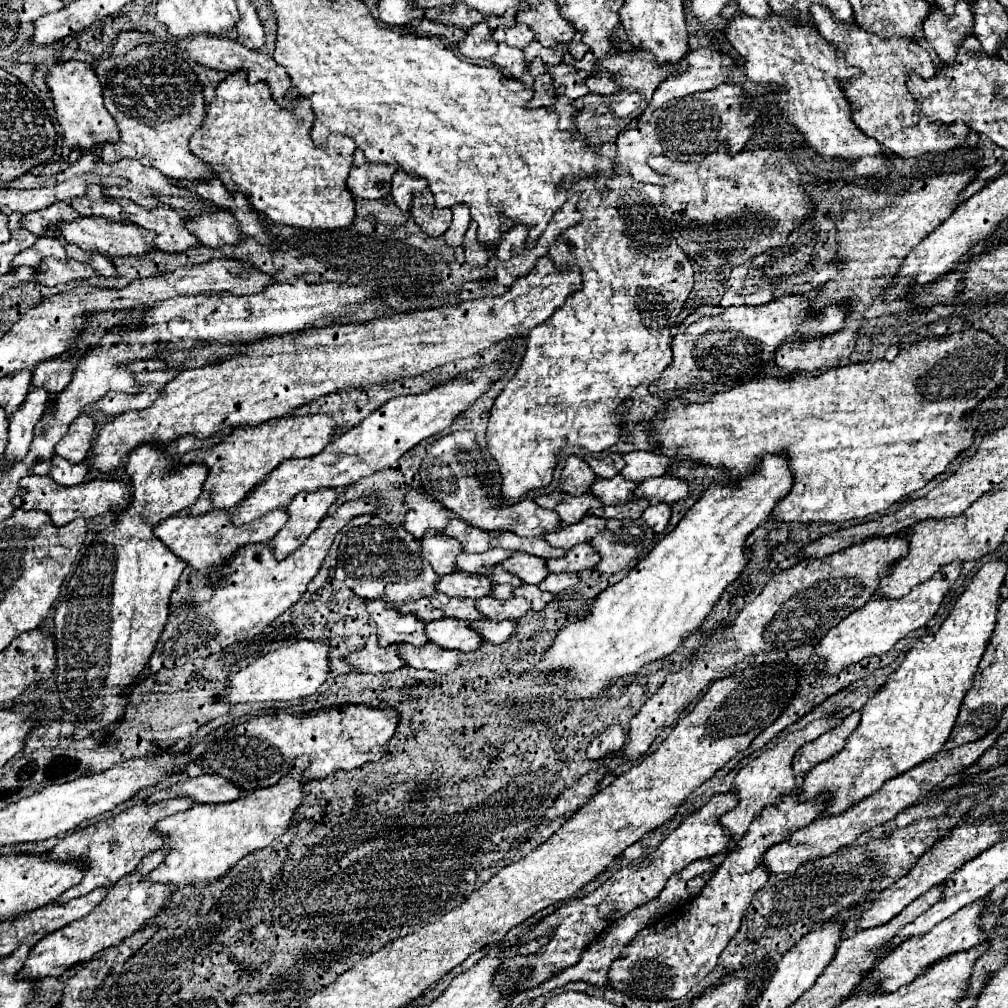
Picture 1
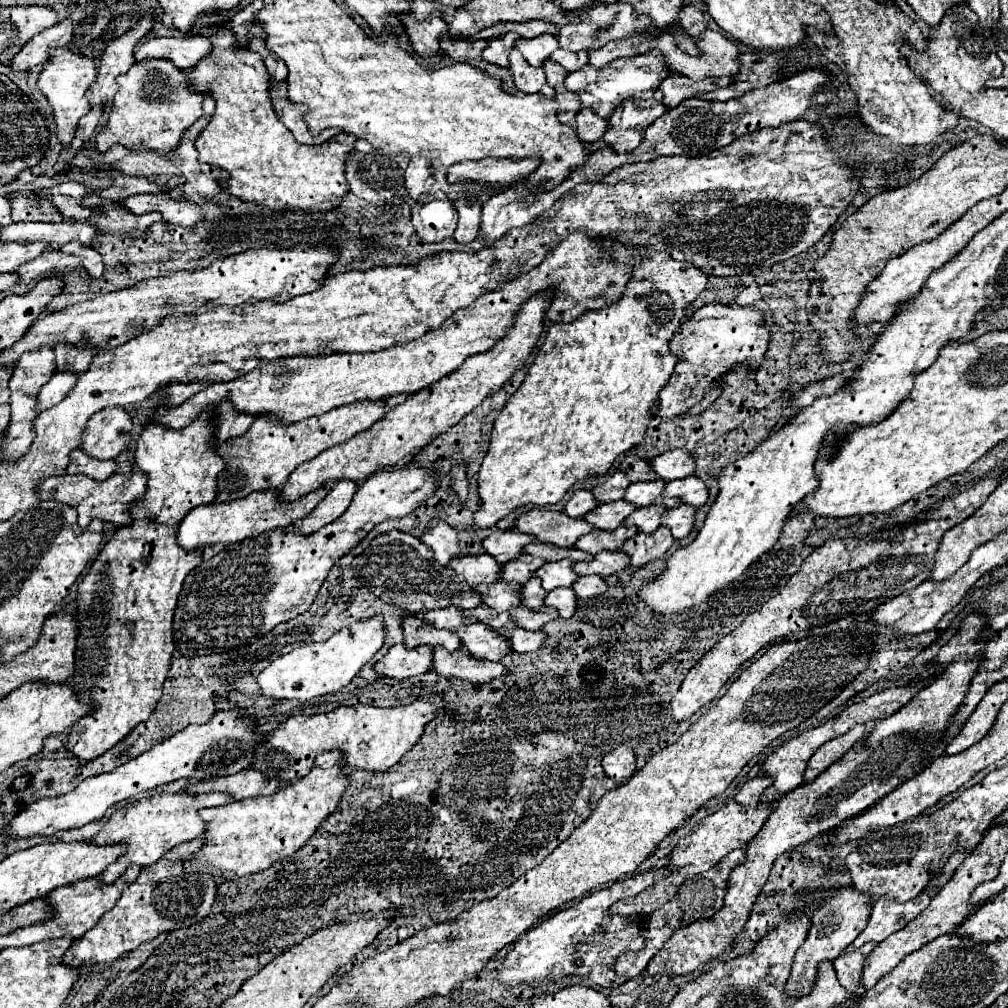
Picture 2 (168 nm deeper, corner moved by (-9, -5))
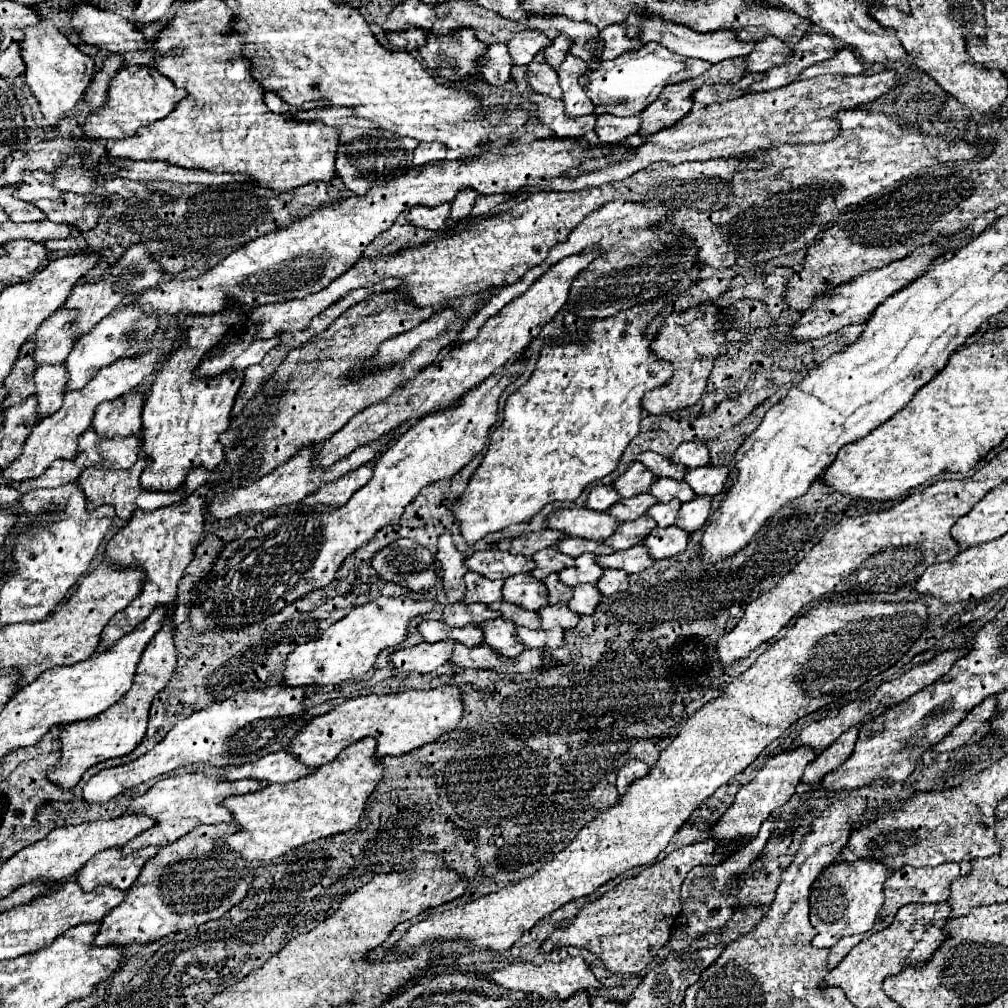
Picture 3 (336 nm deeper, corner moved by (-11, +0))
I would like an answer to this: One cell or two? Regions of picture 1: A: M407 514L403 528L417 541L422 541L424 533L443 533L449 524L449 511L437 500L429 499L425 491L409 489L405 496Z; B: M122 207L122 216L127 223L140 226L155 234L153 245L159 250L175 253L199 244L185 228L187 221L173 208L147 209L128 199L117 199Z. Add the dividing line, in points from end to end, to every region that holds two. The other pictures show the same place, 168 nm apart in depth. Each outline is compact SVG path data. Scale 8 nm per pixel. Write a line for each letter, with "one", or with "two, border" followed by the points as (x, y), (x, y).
A: one
B: one

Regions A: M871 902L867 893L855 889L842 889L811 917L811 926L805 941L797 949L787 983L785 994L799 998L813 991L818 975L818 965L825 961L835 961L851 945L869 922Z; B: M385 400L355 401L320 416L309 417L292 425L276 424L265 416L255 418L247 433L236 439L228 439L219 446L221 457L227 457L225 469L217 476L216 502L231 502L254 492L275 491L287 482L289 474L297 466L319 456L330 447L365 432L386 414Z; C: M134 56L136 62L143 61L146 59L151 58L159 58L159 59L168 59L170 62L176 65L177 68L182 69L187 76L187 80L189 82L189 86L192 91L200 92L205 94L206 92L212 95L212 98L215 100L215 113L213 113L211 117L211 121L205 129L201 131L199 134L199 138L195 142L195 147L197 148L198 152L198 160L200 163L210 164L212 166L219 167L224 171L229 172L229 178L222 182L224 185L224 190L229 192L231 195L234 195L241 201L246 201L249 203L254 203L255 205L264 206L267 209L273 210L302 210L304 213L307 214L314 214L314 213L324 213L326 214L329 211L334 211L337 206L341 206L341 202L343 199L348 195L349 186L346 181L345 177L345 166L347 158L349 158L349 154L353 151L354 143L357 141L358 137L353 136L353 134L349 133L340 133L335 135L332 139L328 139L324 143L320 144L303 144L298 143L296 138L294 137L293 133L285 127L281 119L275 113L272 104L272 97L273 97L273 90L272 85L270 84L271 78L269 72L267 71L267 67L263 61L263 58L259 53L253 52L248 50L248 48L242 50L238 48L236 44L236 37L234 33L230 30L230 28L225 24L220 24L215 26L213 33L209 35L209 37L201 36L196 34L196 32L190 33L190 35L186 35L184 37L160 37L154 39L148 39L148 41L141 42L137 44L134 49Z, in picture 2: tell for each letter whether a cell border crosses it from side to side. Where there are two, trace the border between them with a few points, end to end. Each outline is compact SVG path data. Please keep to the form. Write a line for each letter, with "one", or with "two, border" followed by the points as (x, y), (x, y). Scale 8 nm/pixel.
A: one
B: one
C: two, border (209, 36), (212, 50), (186, 72)

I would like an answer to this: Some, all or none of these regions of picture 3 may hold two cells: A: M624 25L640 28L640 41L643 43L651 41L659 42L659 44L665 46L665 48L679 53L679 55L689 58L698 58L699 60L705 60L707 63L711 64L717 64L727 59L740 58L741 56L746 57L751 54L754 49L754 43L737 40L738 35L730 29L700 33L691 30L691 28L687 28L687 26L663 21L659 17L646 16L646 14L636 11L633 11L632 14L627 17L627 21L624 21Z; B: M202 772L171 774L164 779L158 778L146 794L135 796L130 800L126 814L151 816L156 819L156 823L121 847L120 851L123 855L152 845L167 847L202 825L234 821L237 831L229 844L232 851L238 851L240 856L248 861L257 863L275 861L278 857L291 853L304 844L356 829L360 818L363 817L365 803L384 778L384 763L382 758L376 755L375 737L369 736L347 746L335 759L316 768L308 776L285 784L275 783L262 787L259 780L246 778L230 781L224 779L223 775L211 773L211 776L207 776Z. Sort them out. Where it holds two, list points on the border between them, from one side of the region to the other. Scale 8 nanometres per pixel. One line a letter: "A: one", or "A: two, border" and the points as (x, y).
A: one
B: two, border (262, 789), (230, 795), (222, 803), (231, 813), (234, 820)

